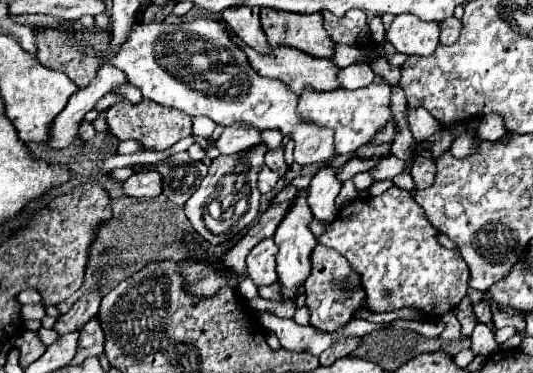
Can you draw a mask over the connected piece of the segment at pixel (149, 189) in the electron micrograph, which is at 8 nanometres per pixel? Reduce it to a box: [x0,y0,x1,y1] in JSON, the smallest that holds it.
[123,172,163,198]

